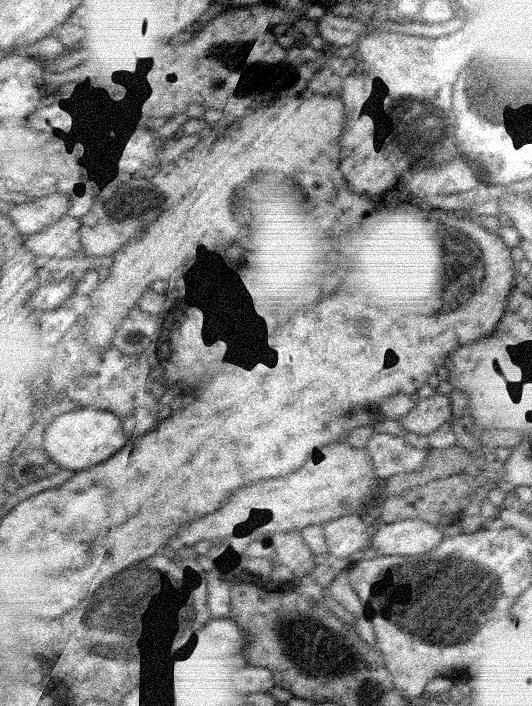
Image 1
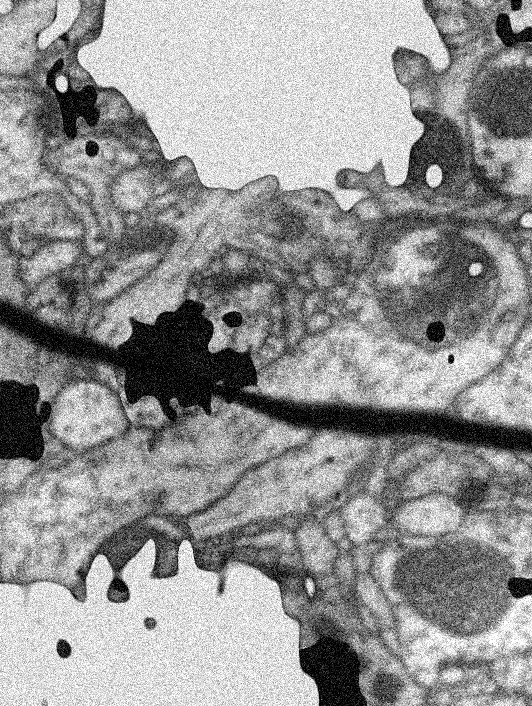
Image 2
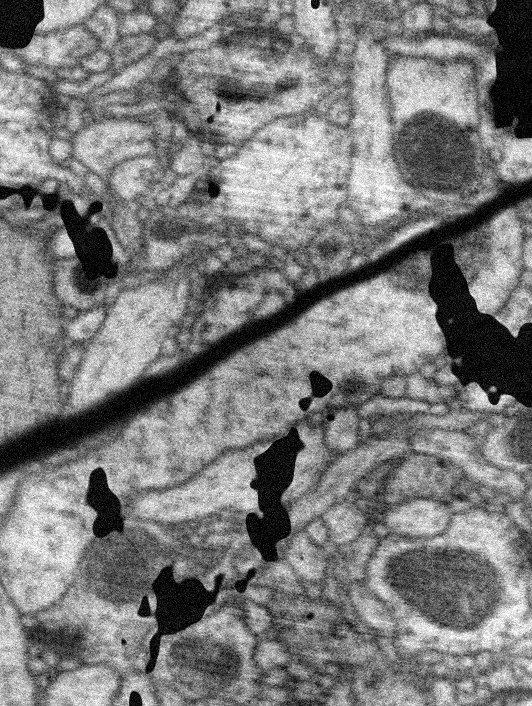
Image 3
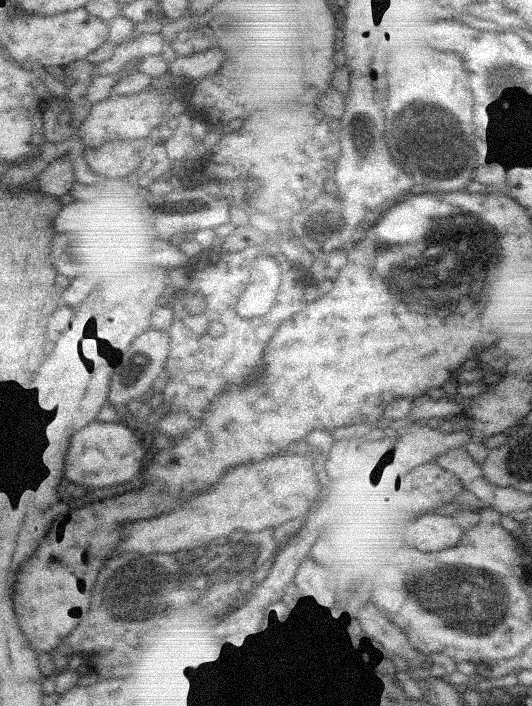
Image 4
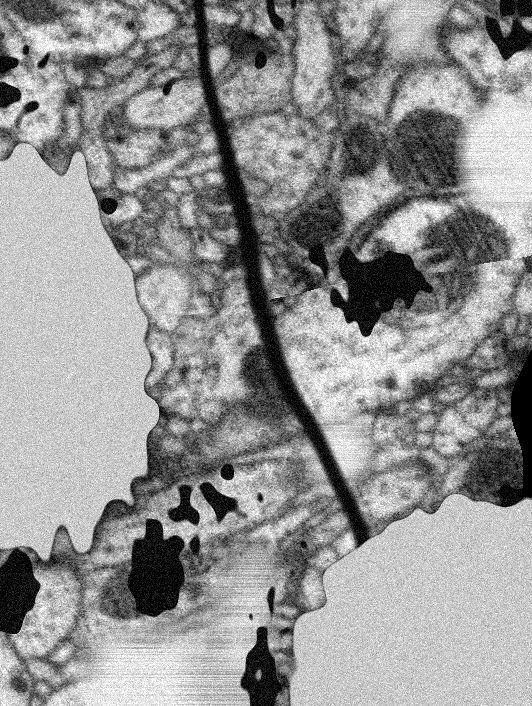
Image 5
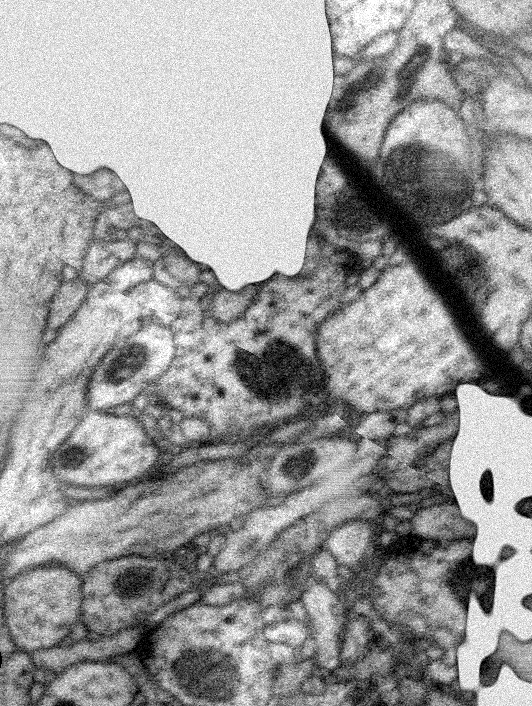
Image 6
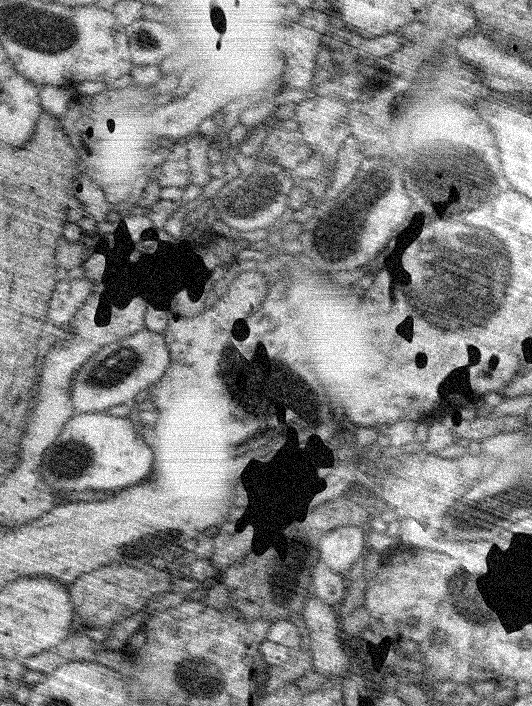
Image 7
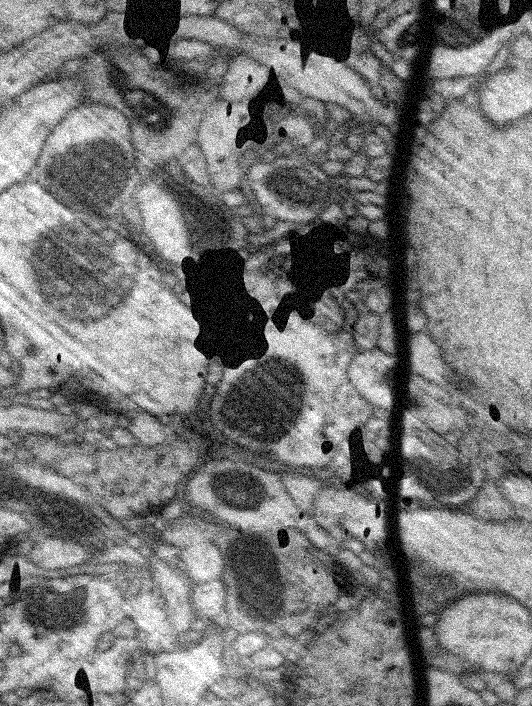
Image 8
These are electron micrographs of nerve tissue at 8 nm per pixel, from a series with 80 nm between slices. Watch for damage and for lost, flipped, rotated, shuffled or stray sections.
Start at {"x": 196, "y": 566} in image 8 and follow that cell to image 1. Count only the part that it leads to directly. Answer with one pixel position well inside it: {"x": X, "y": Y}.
{"x": 345, "y": 535}

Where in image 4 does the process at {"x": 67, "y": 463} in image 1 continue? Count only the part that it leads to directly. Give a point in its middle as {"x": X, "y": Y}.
{"x": 103, "y": 454}

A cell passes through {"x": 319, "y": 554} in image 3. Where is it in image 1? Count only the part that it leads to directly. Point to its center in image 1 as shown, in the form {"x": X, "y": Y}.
{"x": 291, "y": 550}

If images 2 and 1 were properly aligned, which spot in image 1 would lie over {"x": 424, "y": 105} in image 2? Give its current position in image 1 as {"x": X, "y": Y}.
{"x": 416, "y": 92}

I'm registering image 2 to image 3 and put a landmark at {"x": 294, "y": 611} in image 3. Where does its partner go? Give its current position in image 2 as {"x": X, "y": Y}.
{"x": 309, "y": 623}

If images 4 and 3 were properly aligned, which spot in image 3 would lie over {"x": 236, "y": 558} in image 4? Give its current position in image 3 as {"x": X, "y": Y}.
{"x": 228, "y": 540}

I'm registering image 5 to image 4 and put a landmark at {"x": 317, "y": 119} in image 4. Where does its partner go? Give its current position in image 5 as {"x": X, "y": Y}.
{"x": 310, "y": 123}

